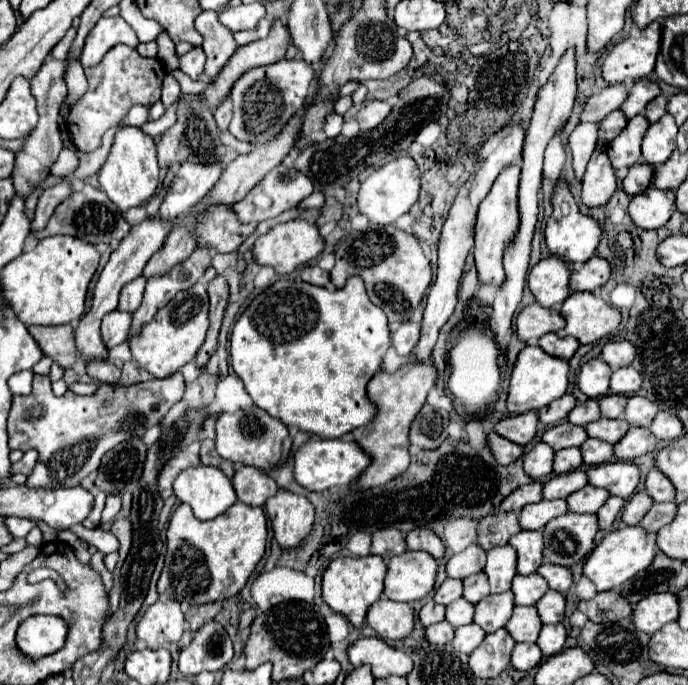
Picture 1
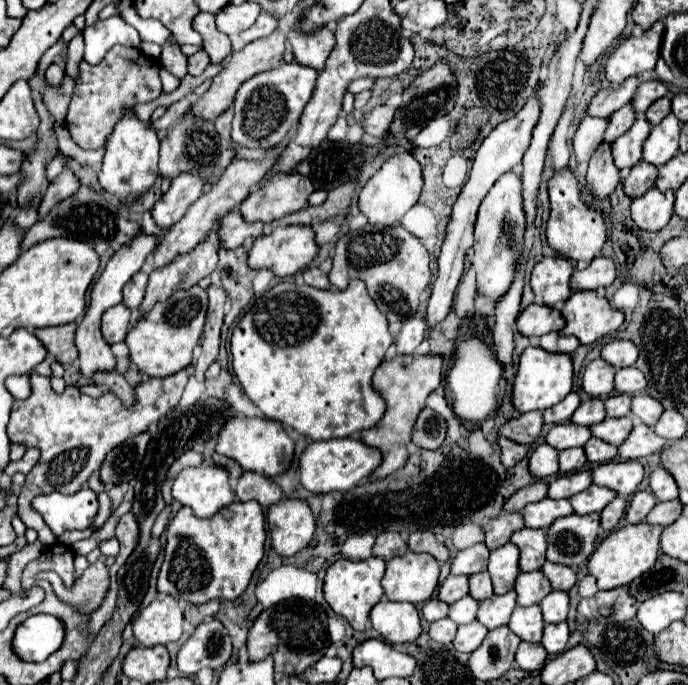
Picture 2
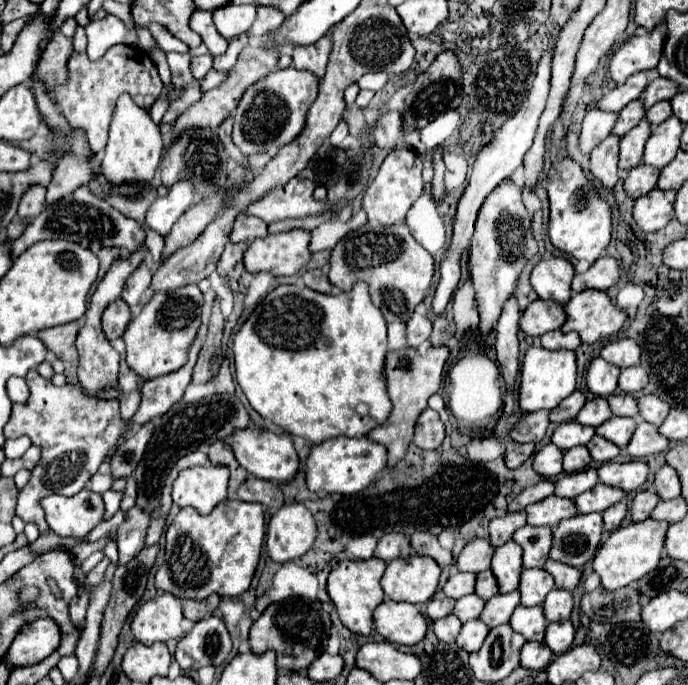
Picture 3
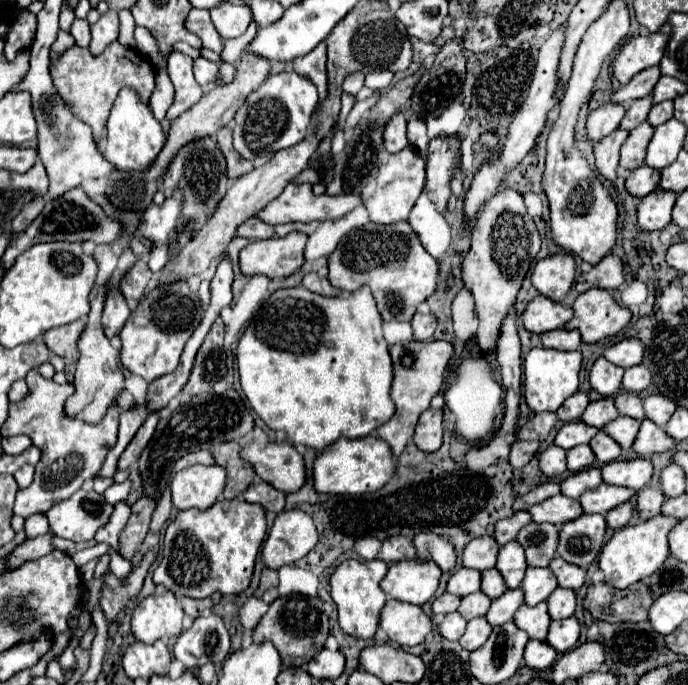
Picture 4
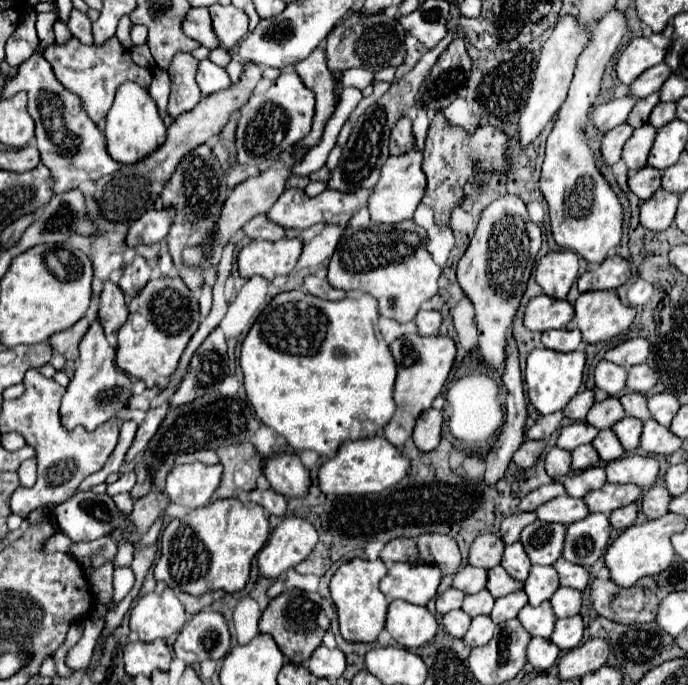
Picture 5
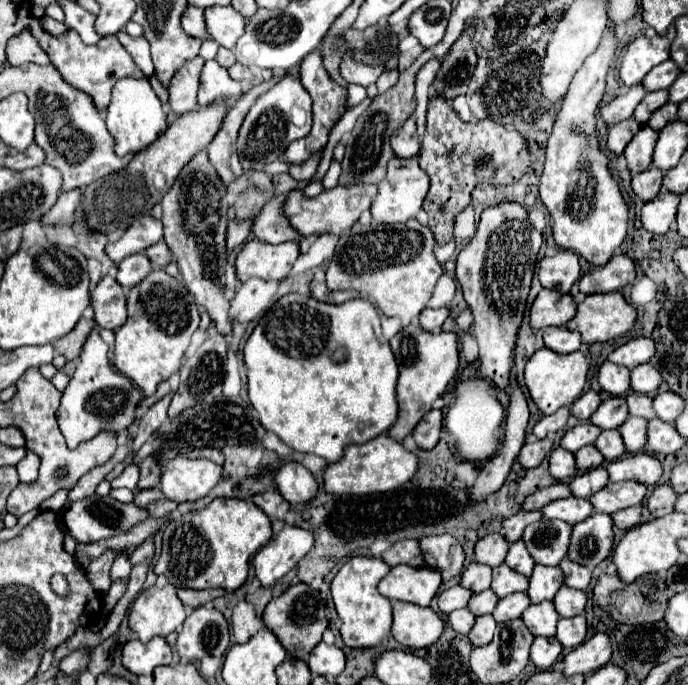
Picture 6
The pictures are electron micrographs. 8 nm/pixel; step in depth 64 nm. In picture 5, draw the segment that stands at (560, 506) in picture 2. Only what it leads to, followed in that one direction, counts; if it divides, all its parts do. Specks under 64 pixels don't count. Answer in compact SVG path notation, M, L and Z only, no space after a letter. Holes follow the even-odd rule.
M558 496L552 498L550 502L538 506L534 510L534 514L538 516L538 520L544 522L558 522L558 524L572 524L580 518L584 518L588 514L588 508L582 504L580 498L570 498L570 496Z

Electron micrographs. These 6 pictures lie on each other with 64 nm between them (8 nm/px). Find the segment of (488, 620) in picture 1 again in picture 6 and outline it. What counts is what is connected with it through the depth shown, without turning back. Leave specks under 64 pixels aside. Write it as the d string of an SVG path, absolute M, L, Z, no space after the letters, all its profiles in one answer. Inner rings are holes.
M514 592L512 596L498 600L492 616L494 616L496 622L506 622L506 620L512 620L512 618L520 618L524 608L528 608L528 606L530 606L528 594L526 592Z

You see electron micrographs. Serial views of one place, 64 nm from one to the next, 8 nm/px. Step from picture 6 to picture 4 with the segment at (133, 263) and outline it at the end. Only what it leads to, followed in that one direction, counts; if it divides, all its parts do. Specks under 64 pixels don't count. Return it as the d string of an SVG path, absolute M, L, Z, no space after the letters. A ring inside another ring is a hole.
M138 260L132 266L132 270L124 276L124 280L120 282L120 292L130 306L136 306L142 300L150 278L152 278L152 272L144 260Z

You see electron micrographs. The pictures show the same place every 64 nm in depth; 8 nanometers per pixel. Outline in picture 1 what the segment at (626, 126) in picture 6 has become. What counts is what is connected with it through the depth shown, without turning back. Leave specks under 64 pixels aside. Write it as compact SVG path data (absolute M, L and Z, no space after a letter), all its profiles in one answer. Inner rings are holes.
M596 150L588 162L584 180L582 180L582 204L588 208L606 206L616 190L616 172L608 164L604 150Z

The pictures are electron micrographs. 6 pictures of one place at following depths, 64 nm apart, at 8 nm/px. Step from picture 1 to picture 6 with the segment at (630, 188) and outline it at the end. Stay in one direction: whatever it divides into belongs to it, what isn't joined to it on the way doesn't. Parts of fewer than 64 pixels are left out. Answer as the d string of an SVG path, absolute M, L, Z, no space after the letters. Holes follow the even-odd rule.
M650 166L648 170L644 170L632 178L632 190L644 202L652 200L652 196L658 194L660 186L662 186L662 172L656 166Z

